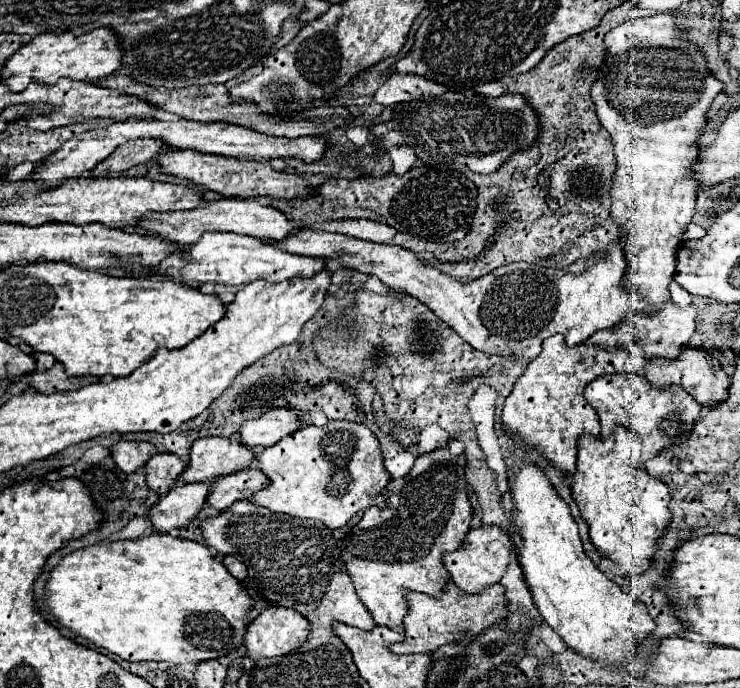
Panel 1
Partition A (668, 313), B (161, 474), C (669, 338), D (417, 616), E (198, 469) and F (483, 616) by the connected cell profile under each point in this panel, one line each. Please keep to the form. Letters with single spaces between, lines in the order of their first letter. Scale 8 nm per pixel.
A C
B
D F
E

